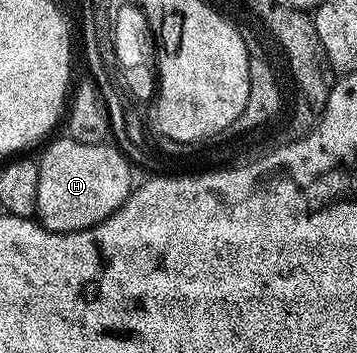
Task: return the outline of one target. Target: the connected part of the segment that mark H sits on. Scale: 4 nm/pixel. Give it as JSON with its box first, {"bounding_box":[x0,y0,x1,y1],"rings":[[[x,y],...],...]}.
{"bounding_box":[37,136,133,234],"rings":[[[70,136],[62,137],[44,152],[43,158],[38,159],[37,218],[46,230],[68,234],[96,226],[123,207],[133,183],[133,168],[125,164],[124,154],[114,144],[81,144]]]}

